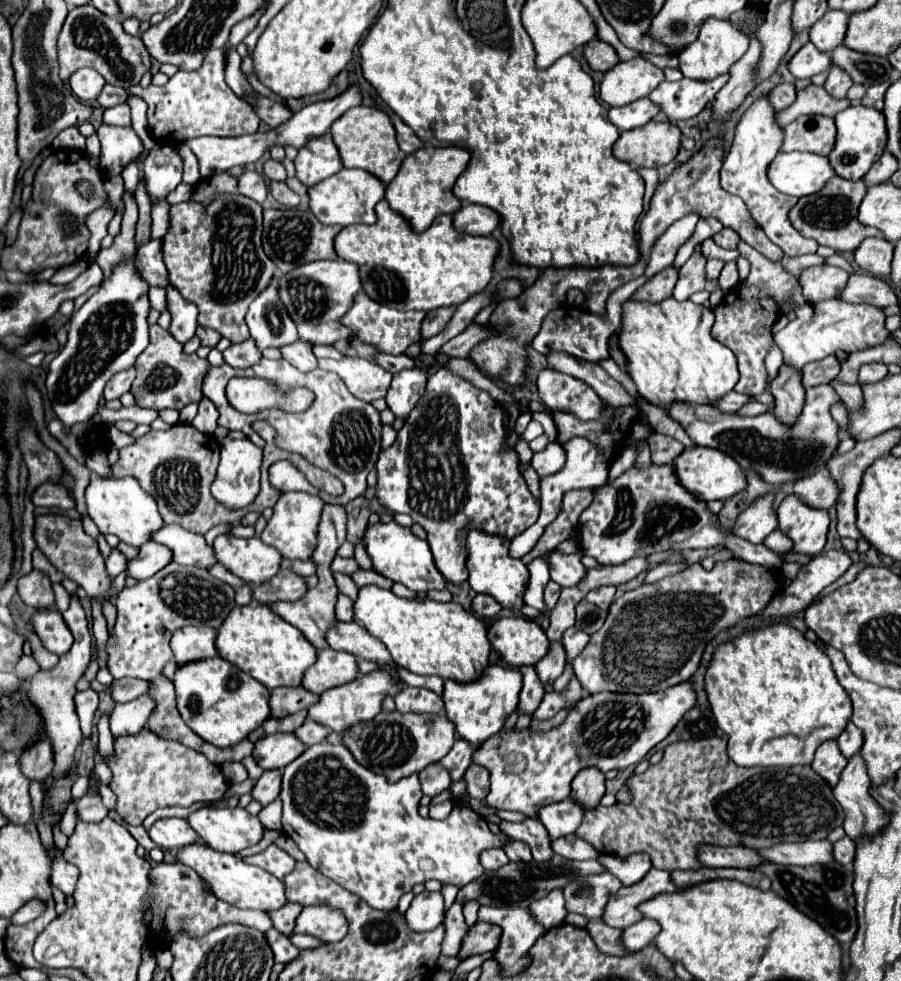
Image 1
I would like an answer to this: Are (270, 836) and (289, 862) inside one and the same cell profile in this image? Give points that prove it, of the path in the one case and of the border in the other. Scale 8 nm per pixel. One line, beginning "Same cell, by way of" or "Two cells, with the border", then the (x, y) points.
Two cells, with the border (242, 858), (244, 856), (249, 855), (257, 855), (257, 853), (265, 851), (265, 849), (267, 849), (269, 845), (274, 844)

